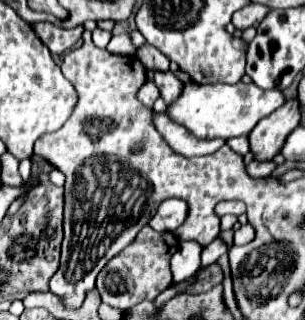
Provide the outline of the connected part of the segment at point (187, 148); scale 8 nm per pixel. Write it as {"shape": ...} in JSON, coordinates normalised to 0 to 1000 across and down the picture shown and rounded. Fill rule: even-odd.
{"shape":[[[502,347],[502,391],[515,397],[521,422],[554,447],[554,459],[607,491],[705,478],[738,447],[731,434],[646,434],[626,409],[613,409],[587,384],[567,384],[534,353],[515,347]]]}

